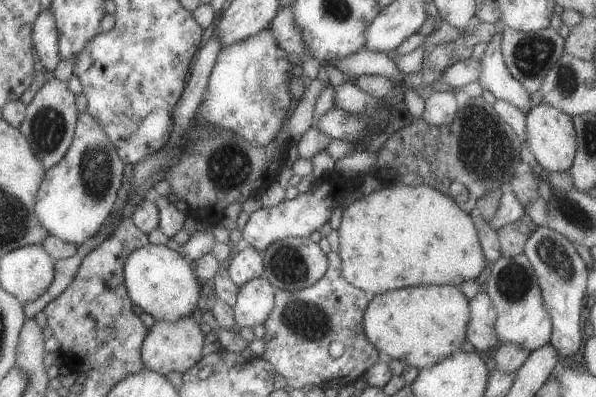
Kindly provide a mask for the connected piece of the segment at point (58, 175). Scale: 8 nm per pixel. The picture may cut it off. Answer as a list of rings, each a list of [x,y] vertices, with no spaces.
[[[89,110],[82,113],[72,149],[58,165],[48,170],[48,179],[40,190],[36,213],[44,227],[77,247],[96,237],[116,209],[118,193],[124,187],[126,164],[100,119]]]

